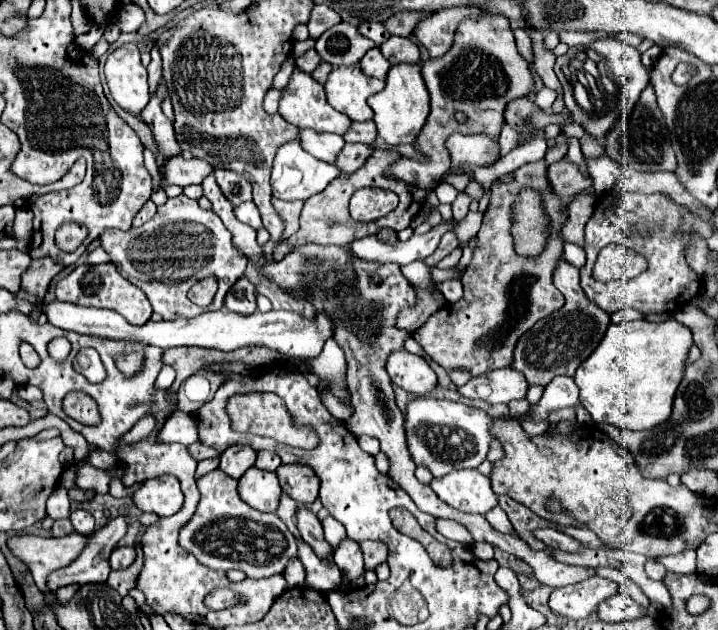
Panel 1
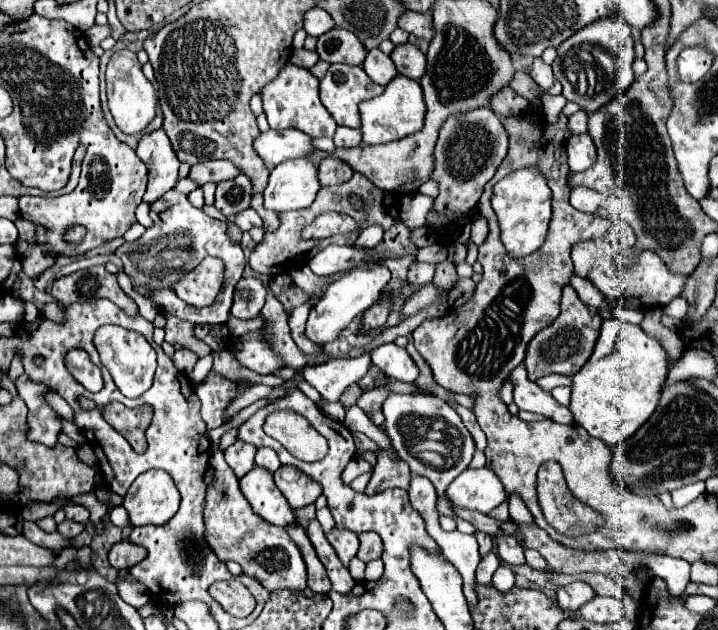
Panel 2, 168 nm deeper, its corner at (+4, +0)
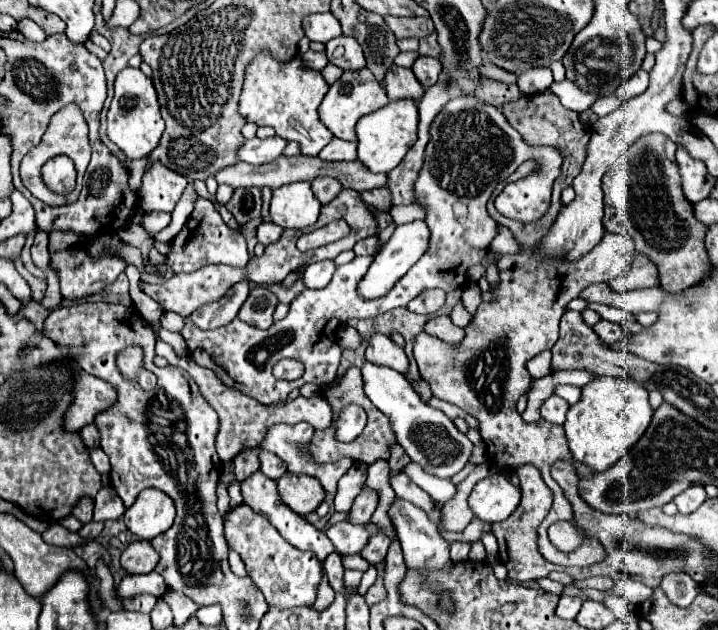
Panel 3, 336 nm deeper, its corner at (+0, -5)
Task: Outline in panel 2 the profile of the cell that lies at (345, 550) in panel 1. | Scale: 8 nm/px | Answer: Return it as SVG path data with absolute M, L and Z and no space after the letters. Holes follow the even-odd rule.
M333 529L331 533L327 533L327 541L333 545L341 563L345 567L349 567L351 559L357 555L357 549L359 549L357 535L353 531L347 531L347 529Z

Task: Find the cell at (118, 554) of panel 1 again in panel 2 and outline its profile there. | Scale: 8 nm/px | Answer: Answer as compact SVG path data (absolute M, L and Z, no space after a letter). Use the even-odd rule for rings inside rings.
M121 541L121 543L115 543L109 551L109 563L115 567L115 569L129 569L133 565L137 565L139 561L143 561L147 555L147 551L139 545L133 545L129 541Z

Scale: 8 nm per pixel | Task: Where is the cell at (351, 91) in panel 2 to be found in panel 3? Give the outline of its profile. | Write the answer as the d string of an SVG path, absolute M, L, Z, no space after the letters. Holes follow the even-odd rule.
M363 68L363 70L345 70L343 76L331 84L329 92L325 94L321 106L319 106L319 120L331 130L331 134L335 138L341 138L341 140L355 140L355 124L361 116L365 114L371 114L379 108L383 108L385 104L389 102L385 90L381 88L381 84L375 80L375 76L369 72L369 68Z

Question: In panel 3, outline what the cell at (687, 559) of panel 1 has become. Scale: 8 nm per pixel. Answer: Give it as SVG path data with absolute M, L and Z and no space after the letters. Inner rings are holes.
M673 572L663 576L661 588L667 594L667 598L677 606L687 606L695 600L695 596L701 592L701 586L683 572Z

